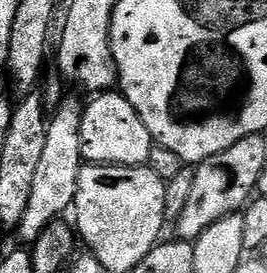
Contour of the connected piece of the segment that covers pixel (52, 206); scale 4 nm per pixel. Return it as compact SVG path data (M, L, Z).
M67 95L50 114L45 151L41 155L41 164L37 166L37 176L33 179L33 195L29 199L29 211L25 211L25 219L17 230L17 236L27 241L23 243L34 243L50 221L62 218L63 212L66 209L68 212L75 204L77 179L85 164L81 155L83 106L82 100L78 101L77 98Z

